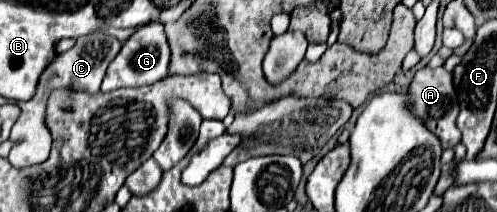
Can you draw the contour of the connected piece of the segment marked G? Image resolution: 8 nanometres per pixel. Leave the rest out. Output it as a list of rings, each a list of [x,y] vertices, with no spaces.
[[[150,22],[142,28],[138,28],[122,46],[118,56],[110,62],[106,76],[102,80],[102,92],[126,88],[126,86],[146,86],[162,80],[168,76],[168,62],[170,62],[170,48],[166,42],[164,26],[158,22]]]

